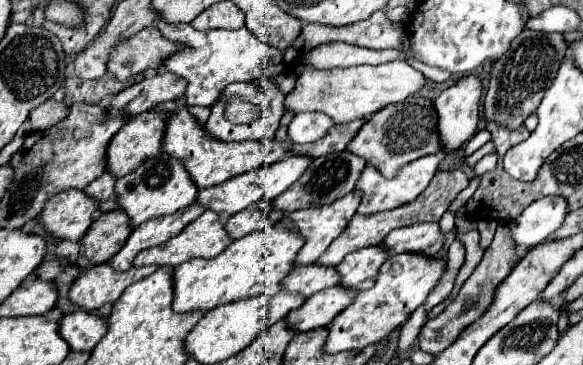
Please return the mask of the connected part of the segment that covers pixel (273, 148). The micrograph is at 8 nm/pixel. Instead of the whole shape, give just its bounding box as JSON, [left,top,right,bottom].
[155,100,291,188]

